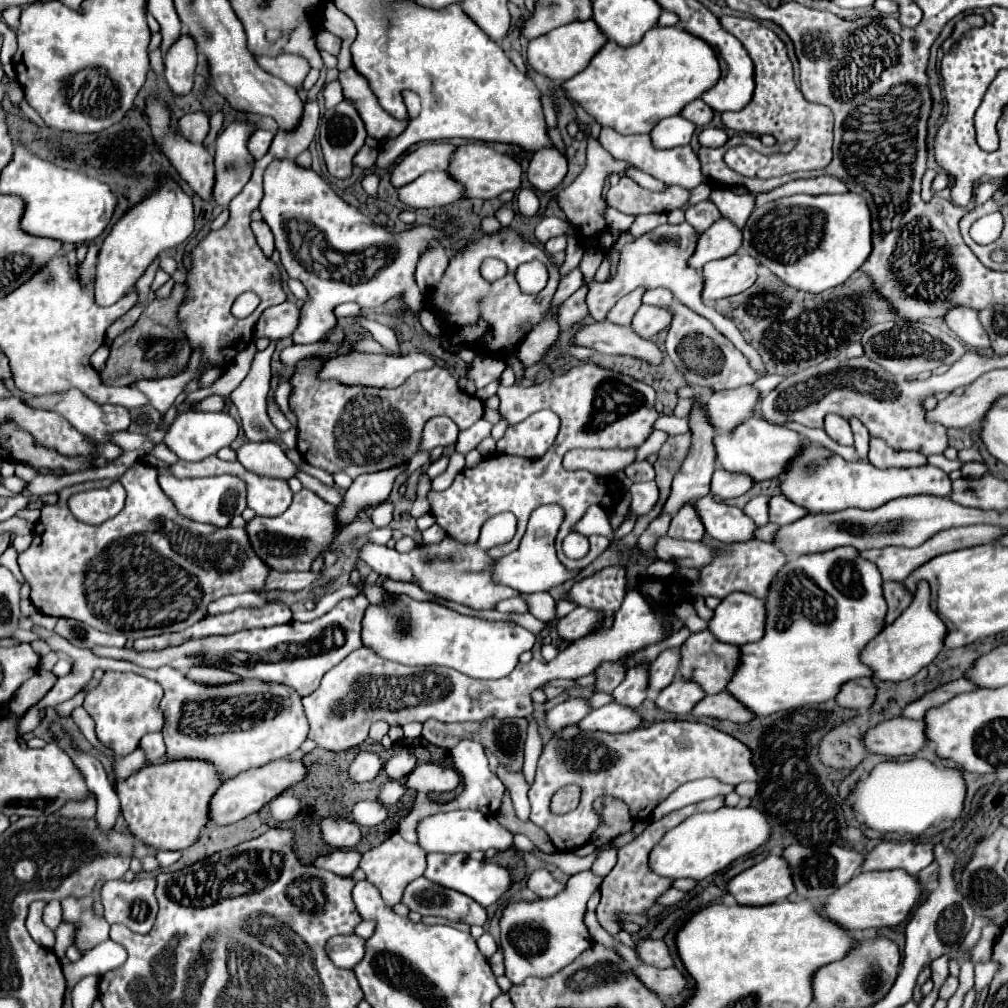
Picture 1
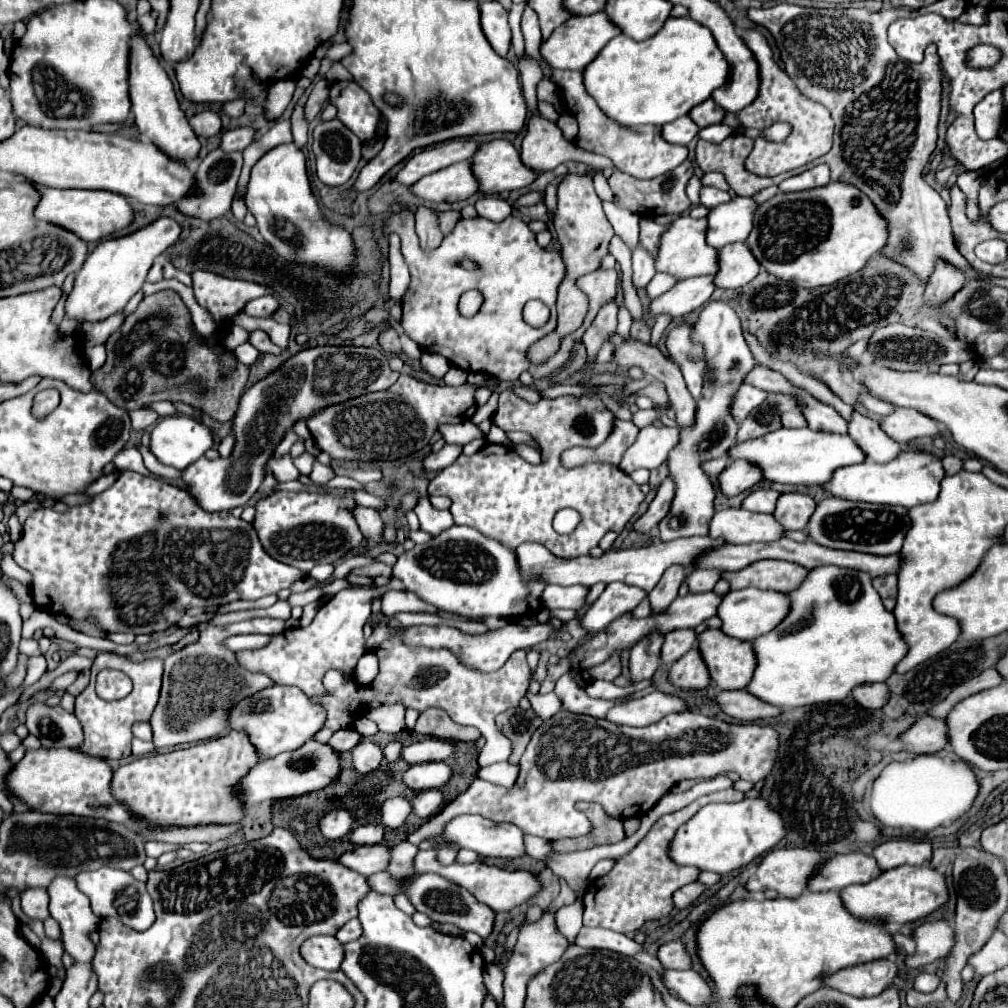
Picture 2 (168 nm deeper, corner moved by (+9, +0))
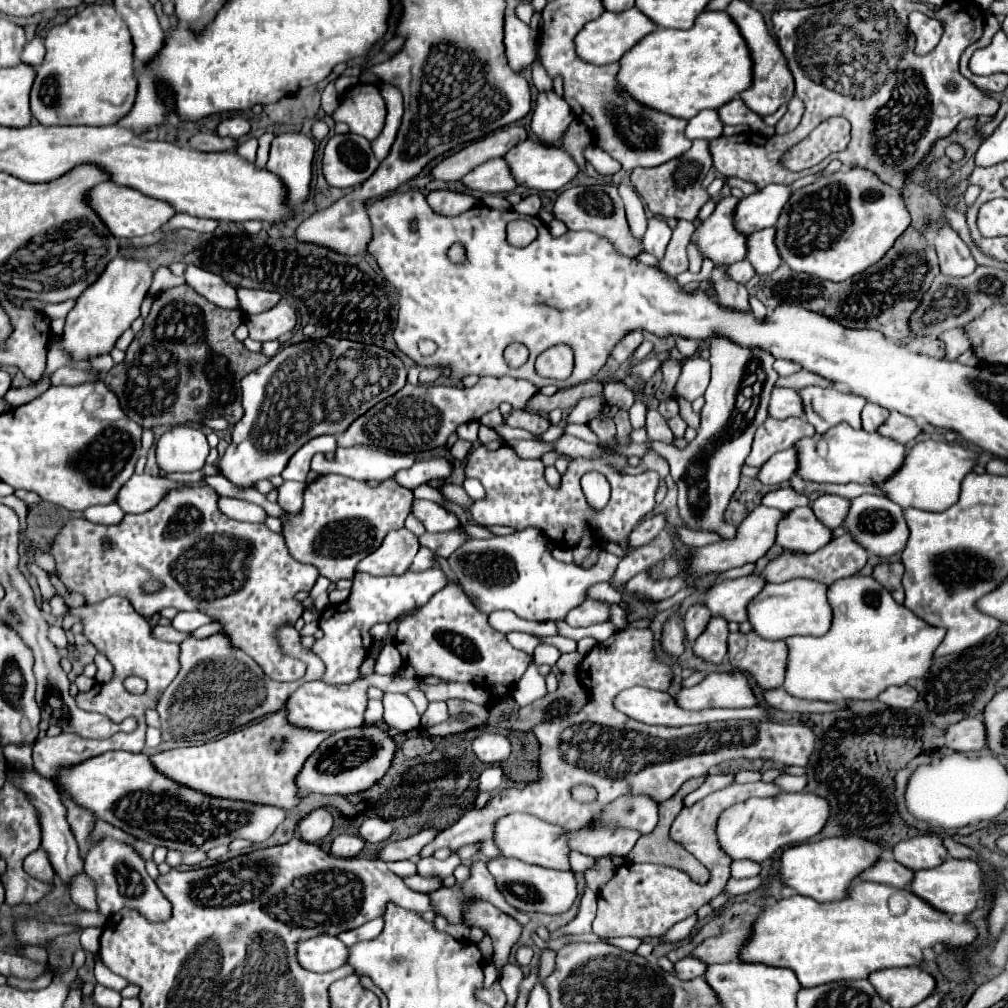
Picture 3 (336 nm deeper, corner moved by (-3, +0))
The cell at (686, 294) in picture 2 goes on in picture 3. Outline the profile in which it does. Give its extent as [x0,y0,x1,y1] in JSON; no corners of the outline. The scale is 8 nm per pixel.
[726,260,754,284]

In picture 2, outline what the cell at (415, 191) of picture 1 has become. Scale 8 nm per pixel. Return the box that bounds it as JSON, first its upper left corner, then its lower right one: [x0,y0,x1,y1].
[412,162,480,202]

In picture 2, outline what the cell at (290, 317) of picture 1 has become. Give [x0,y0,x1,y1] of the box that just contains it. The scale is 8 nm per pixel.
[242,296,280,318]

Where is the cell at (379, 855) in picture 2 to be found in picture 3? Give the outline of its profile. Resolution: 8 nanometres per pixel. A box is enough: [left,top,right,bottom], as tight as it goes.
[378,830,438,862]

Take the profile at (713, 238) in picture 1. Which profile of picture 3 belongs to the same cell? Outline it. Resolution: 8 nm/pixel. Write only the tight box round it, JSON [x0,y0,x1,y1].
[734,186,790,236]

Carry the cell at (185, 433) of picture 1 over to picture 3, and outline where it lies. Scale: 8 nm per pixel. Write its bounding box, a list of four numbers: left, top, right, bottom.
[156,424,208,472]

